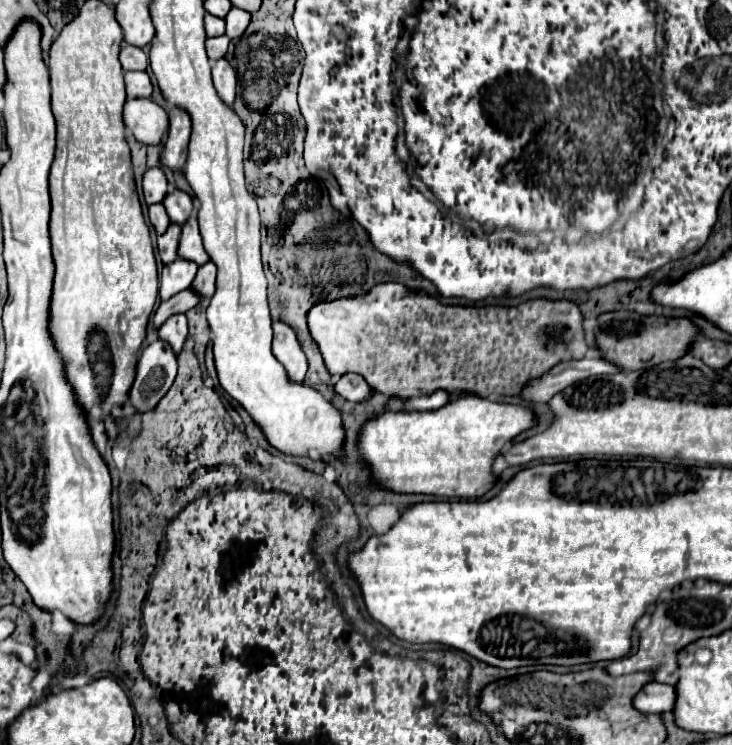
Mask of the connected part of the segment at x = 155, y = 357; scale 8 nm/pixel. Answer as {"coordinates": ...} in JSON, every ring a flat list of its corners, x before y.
{"coordinates":[[156,340,148,344,138,362,136,380,130,392,130,404,138,412,146,412,154,408,156,402,170,390,176,378,178,360,172,348,164,344,164,340]]}

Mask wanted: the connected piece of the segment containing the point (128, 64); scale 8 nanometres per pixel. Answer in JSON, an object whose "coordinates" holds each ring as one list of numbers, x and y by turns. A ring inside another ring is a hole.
{"coordinates":[[128,46,126,50,120,52,120,64,124,70,146,70,148,56,140,48]]}

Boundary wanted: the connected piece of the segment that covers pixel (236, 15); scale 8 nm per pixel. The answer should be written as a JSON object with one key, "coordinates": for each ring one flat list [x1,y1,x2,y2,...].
{"coordinates":[[232,8,224,20,226,20,226,36,228,38,240,38,250,24,250,14,240,10,240,8]]}

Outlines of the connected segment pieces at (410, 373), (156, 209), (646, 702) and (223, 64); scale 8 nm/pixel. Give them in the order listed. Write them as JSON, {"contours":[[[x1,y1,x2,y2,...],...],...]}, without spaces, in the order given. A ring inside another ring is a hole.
{"contours":[[[386,282,386,284,378,284,374,286,368,294,364,296,356,296,356,298,342,298,342,300,334,300,334,302,324,302,324,304,316,304,310,312,308,312,308,326,310,326,310,332,312,332,312,338,316,340,320,352,322,352,322,358,328,366,328,372,332,374,332,378,338,378,342,374,348,374,348,372,356,372,360,376,366,378,366,382,382,392,382,394,388,394,388,396,400,396,400,398,412,398,412,396,418,396,418,394,426,394,430,396,432,392,436,390,444,390,448,392,448,400,454,400,452,396,456,392,468,396,468,394,476,394,480,398,488,398,490,394,504,394,504,396,518,396,522,392,522,388,534,380,534,378,540,378,544,372,548,372,552,366,560,364,560,362,568,362,568,360,580,360,584,358,584,352,586,352,586,340,584,340,584,330,582,330,582,312,580,308,570,302,570,300,544,300,544,298,538,298,538,300,528,300,520,306,512,306,512,308,504,308,504,306,482,306,482,308,476,308,476,306,444,306,440,304,436,298,430,298,422,292,412,292,408,290,404,284,398,284,398,282]],[[160,202,160,204,152,204,152,206,148,208,148,216,150,216,150,222,154,224,156,232,158,232,158,234,164,234,166,228,168,228,168,224,170,224,164,204,162,204,162,202]],[[652,682,646,684,638,696,634,698,634,708,638,708,644,714,662,714,662,712,672,712,676,704,676,690,674,686]],[[224,58,212,64,212,80,214,80,214,88,218,96,222,98,222,102,232,106,234,96,236,96,236,72]]]}

